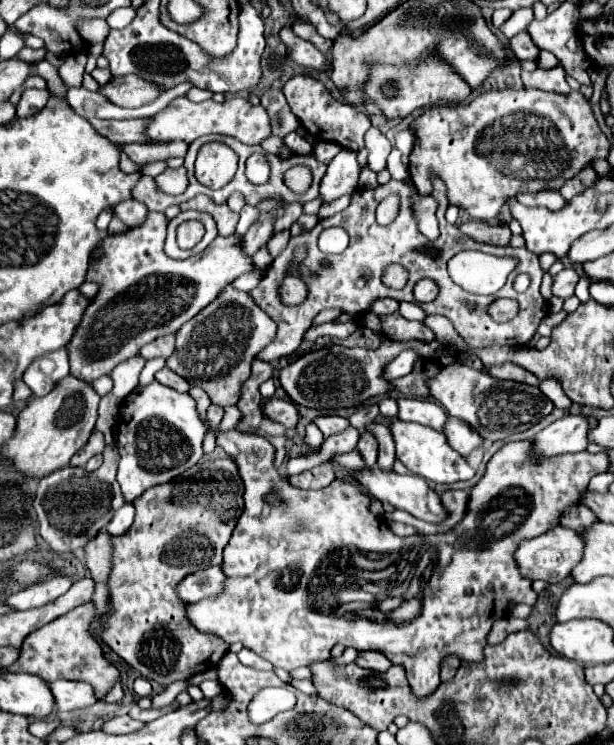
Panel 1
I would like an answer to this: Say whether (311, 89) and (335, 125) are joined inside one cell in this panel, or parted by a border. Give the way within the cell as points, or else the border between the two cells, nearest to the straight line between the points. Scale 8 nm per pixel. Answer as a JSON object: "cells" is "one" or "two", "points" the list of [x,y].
{"cells":"one","points":[[326,117]]}

